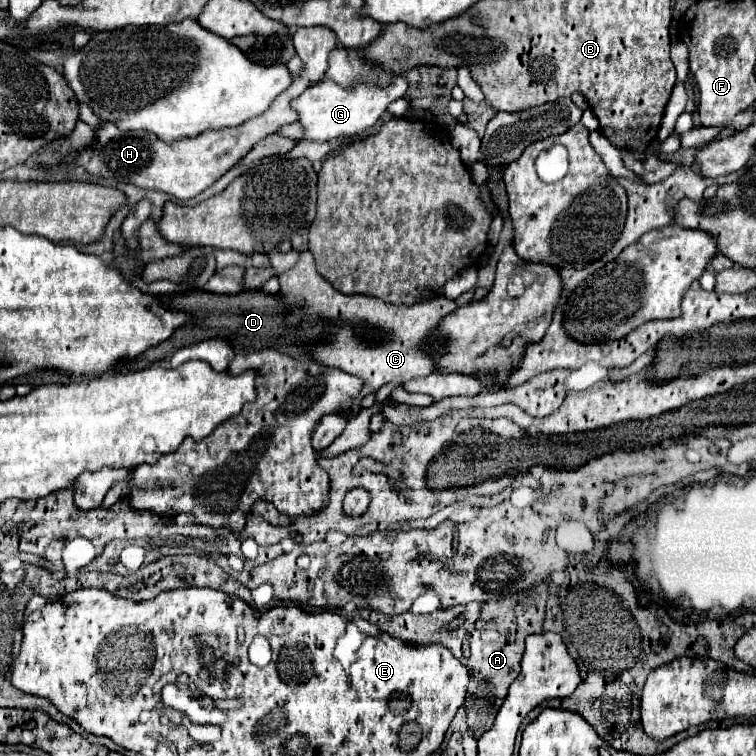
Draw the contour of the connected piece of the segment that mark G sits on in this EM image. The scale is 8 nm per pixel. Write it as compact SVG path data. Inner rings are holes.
M324 78L322 84L306 88L298 98L292 102L292 110L298 114L298 124L304 128L304 136L296 142L330 142L332 138L352 138L362 134L364 130L372 128L380 116L386 112L388 104L402 98L404 92L408 90L408 80L406 78L396 78L390 86L386 88L376 88L376 86L366 86L358 84L352 90L344 90L330 78ZM356 92L362 92L362 100Z

